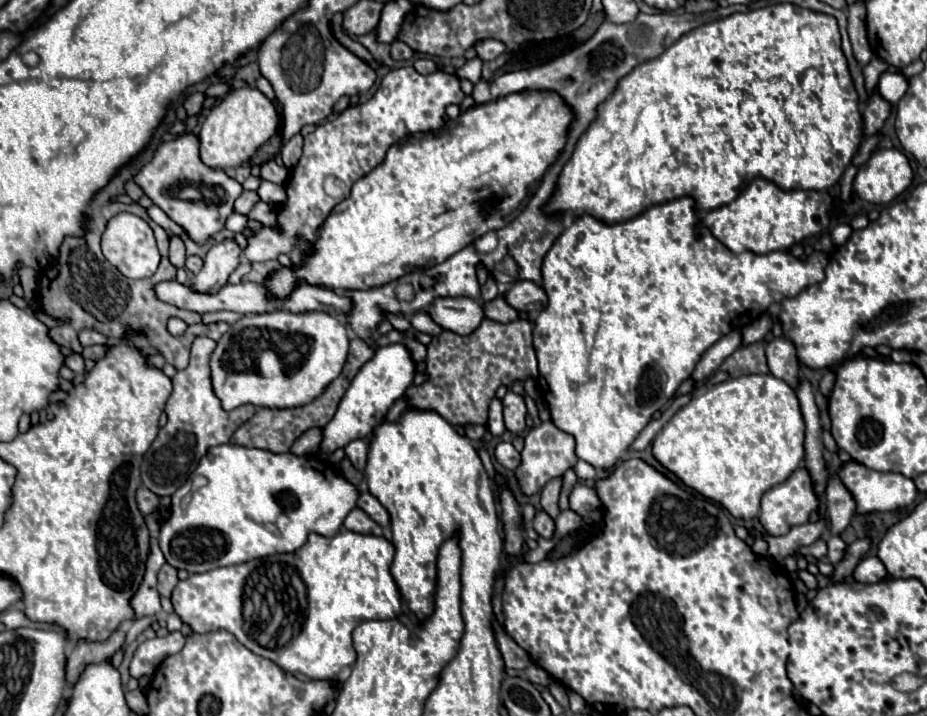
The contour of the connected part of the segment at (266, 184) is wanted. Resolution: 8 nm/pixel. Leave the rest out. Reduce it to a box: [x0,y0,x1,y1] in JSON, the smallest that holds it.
[256,181,284,205]

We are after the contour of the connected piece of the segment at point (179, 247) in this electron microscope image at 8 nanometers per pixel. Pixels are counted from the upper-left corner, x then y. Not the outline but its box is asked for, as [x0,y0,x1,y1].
[170,235,186,267]

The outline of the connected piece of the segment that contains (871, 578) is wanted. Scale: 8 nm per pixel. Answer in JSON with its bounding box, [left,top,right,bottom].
[854,557,886,583]

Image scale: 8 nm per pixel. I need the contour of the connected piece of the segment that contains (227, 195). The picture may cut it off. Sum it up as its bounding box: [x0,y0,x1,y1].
[134,133,244,243]

